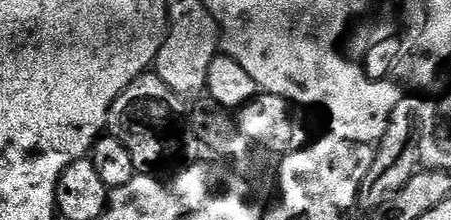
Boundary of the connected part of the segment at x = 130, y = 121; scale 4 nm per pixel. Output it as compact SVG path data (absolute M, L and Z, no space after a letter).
M153 71L142 73L114 100L108 111L106 129L109 136L120 139L120 143L128 147L128 155L132 155L135 174L166 179L182 172L188 161L186 152L190 149L189 141L192 141L191 134L188 132L188 117L184 109L182 113L182 105L184 105L183 98L172 92L164 83L164 79L160 79Z

